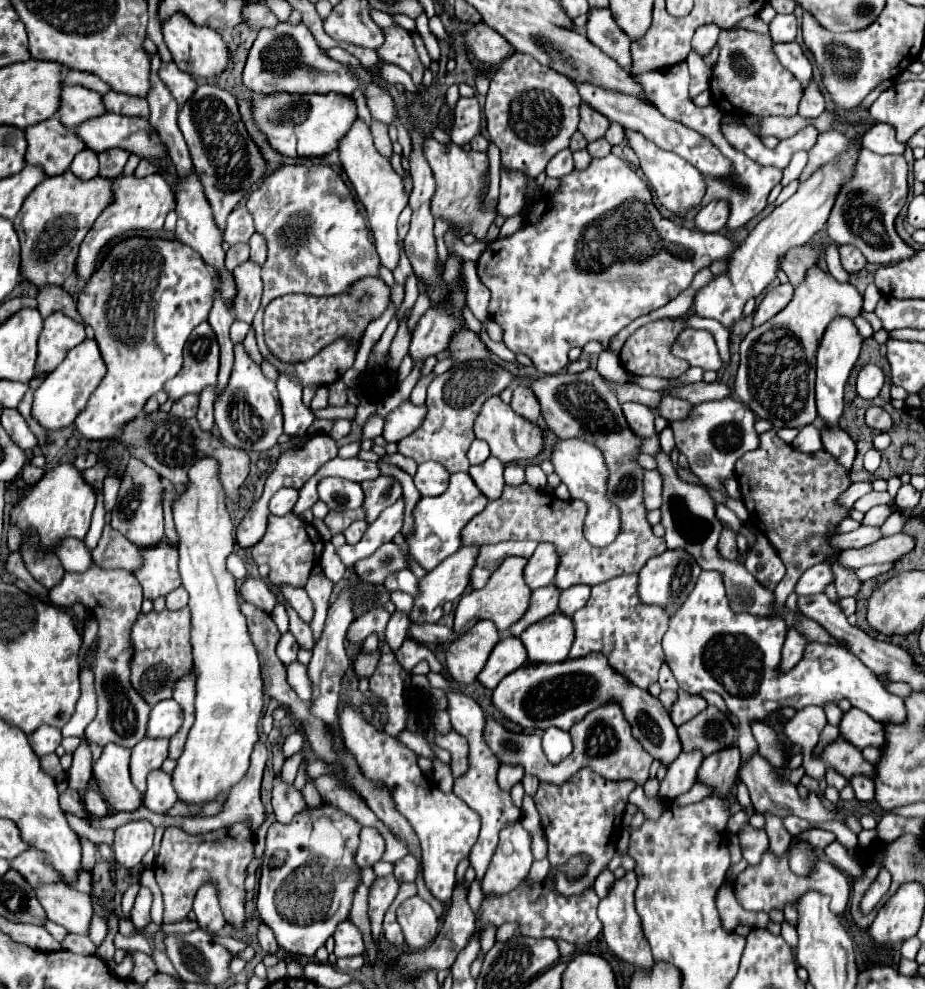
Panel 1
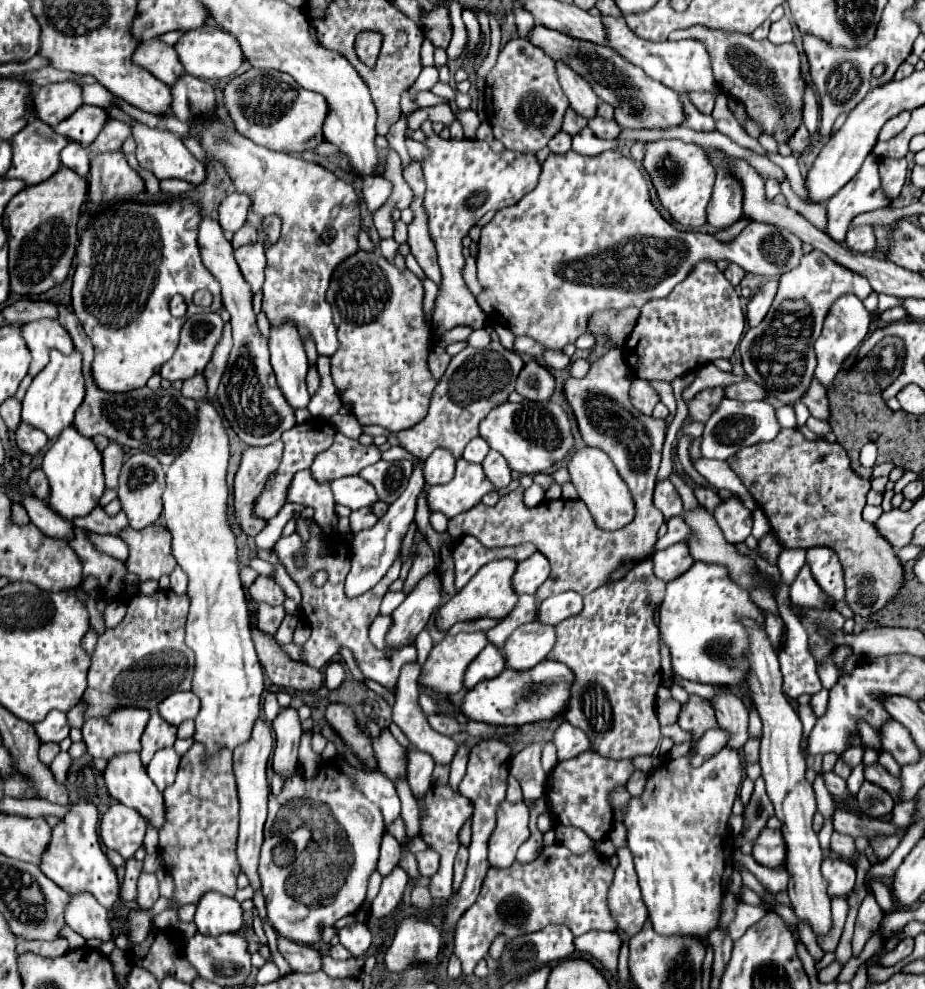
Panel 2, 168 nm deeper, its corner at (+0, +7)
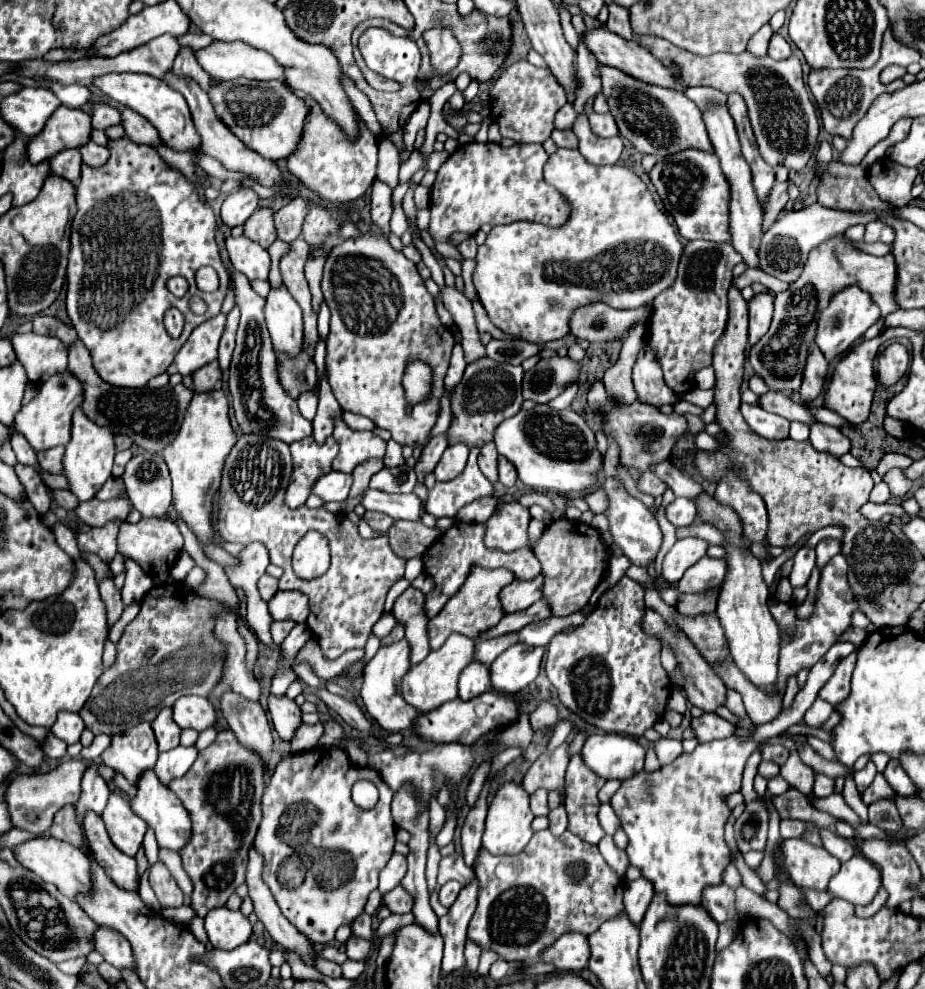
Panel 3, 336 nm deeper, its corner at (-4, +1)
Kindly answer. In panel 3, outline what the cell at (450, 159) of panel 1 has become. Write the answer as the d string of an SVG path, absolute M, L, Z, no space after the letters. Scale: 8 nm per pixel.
M476 141L460 145L440 167L430 191L430 211L432 211L430 231L434 241L448 241L448 237L456 231L474 233L484 223L500 225L500 223L514 223L526 219L550 227L564 225L570 219L570 203L554 187L546 185L542 177L542 169L546 161L548 161L548 153L544 151L542 145L502 147L498 143L476 143Z

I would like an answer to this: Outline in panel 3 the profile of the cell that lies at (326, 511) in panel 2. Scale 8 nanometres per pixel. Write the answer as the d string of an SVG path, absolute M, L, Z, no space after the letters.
M330 471L316 481L312 493L322 497L324 501L344 501L348 497L350 487L352 487L352 473Z

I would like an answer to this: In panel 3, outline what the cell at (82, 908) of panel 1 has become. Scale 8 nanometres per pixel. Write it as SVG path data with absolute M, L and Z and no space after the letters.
M100 927L98 933L94 933L94 945L96 951L104 957L104 961L114 965L116 969L132 969L132 971L136 969L132 947L120 933Z

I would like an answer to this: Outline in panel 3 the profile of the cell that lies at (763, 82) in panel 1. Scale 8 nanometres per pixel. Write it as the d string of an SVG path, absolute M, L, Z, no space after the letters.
M636 35L636 39L658 59L672 61L674 65L678 65L680 77L686 87L712 87L722 93L738 91L748 105L748 115L760 147L760 155L768 165L772 167L784 165L788 169L800 171L816 153L820 125L818 125L816 109L804 85L804 75L798 57L792 55L784 61L774 61L768 55L754 57L746 51L738 55L716 53L710 57L702 57L702 55L686 53L684 49L672 45L662 37Z

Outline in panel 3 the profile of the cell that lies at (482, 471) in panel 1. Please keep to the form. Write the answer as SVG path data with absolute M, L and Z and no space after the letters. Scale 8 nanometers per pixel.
M500 457L498 459L498 469L500 469L500 483L506 485L506 487L514 487L514 483L518 479L518 473L516 473L514 465L506 457Z

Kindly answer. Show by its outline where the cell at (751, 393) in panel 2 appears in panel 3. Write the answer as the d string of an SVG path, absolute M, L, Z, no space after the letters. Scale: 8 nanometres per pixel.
M766 393L760 397L760 407L764 407L766 411L778 413L782 417L786 417L788 421L802 421L806 425L814 425L814 413L810 411L808 403L796 403L790 397L782 395L782 393Z

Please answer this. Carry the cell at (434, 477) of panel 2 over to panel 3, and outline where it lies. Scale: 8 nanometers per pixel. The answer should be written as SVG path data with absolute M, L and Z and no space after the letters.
M464 443L450 445L450 449L444 451L442 459L438 461L434 475L438 481L450 481L462 473L468 459L468 447Z

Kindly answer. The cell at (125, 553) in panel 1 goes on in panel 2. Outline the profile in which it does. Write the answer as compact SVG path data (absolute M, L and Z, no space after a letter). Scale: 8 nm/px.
M98 505L90 515L86 515L86 519L76 519L74 525L80 527L80 529L90 529L90 531L94 531L94 533L118 537L120 531L122 531L128 523L126 523L126 515L122 515L122 511L120 511L116 517L108 517L108 515L104 513L104 509Z

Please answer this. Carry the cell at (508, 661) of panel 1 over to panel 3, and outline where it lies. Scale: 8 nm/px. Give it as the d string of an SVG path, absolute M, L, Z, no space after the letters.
M470 663L462 673L458 681L458 699L470 701L486 691L486 685L490 681L490 671L482 663Z

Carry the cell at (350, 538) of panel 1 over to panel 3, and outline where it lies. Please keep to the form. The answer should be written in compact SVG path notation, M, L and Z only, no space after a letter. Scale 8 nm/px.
M366 511L364 519L366 519L366 523L368 523L374 531L384 531L384 533L386 533L386 531L392 527L392 523L394 523L392 517L386 517L384 513L374 513L374 511Z

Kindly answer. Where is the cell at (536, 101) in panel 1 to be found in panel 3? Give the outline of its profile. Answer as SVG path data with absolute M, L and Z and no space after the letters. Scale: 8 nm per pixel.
M518 61L506 67L494 81L490 91L490 115L492 121L500 125L502 137L514 139L516 143L544 143L554 129L556 111L566 101L562 85L546 69L534 67L528 61Z

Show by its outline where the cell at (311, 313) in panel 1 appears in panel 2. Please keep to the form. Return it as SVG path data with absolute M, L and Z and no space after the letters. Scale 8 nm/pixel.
M358 251L358 255L352 255L350 259L346 259L346 263L342 263L342 267L338 267L338 271L334 271L334 281L330 281L330 291L328 291L328 303L332 307L332 313L334 313L334 325L336 325L336 331L338 331L338 341L340 341L340 349L336 351L336 355L332 357L332 379L334 379L334 385L340 393L340 399L350 407L352 415L360 421L360 425L380 425L384 427L386 431L390 433L398 433L398 431L404 431L404 429L410 429L412 425L420 423L424 417L426 417L426 411L428 411L428 403L430 403L430 395L436 387L436 379L432 377L432 373L428 371L428 353L432 349L432 343L434 343L434 335L430 331L430 327L426 325L424 321L424 313L422 313L422 299L424 299L424 289L422 289L422 283L420 279L412 273L412 271L398 271L392 263L388 263L378 251L372 251L372 253L366 253L366 251Z

